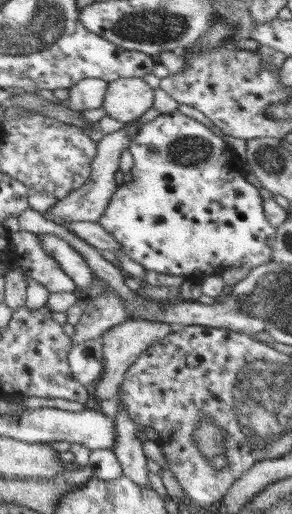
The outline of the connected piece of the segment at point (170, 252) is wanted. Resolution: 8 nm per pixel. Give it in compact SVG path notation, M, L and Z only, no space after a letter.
M180 112L161 114L159 117L155 117L150 123L145 123L145 125L142 125L138 129L138 133L131 141L128 151L134 160L133 168L130 171L133 179L129 182L119 182L118 188L113 192L111 201L107 204L107 208L105 208L105 212L101 215L98 223L105 231L111 233L119 241L121 249L125 251L125 255L129 259L140 263L149 271L157 271L157 273L163 273L165 275L183 276L185 279L192 278L199 282L205 276L220 275L225 268L231 265L243 266L243 264L247 264L249 268L253 269L273 260L272 253L276 229L267 222L263 214L263 199L259 195L259 189L247 182L246 175L242 169L244 163L241 163L238 157L234 155L234 152L226 145L224 139L211 132L211 129Z

